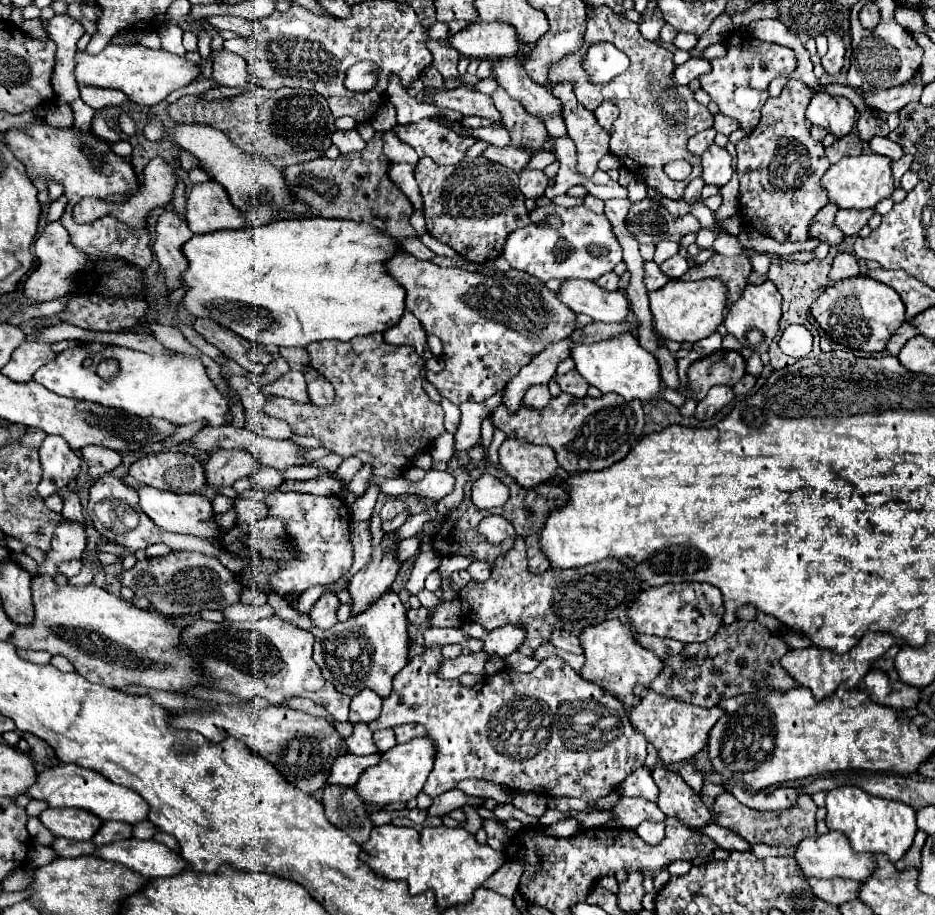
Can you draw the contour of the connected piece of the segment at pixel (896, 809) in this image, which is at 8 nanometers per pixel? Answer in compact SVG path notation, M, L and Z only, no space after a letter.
M836 787L826 795L826 825L832 831L840 831L850 839L854 851L882 851L890 857L892 863L902 859L902 855L910 849L912 839L918 831L916 827L916 811L894 799L872 797L860 787Z

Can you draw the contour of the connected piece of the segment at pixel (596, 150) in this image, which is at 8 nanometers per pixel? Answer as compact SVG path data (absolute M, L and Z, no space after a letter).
M572 83L554 85L554 95L560 97L560 103L564 107L564 121L568 127L568 135L572 137L578 149L576 171L584 177L592 177L598 161L608 153L610 135L602 127L598 127L594 113L584 109L576 101L572 93Z

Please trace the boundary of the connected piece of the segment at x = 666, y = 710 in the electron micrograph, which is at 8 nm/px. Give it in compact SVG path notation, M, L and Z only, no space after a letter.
M636 687L634 693L640 697L640 703L634 705L628 713L628 719L636 731L640 731L648 743L652 743L658 751L658 757L670 765L670 763L680 763L690 757L694 757L708 741L708 731L712 725L724 715L720 707L712 709L702 709L702 707L692 707L688 703L680 703L676 699L668 699L664 695L656 695L652 689L646 687Z

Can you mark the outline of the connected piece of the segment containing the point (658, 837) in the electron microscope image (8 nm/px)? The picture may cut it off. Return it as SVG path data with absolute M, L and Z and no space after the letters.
M644 821L644 823L640 823L640 827L636 829L636 833L638 833L648 845L658 845L658 843L664 839L664 823Z

